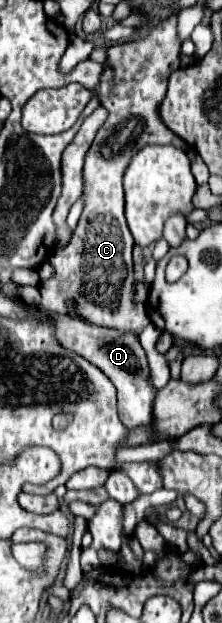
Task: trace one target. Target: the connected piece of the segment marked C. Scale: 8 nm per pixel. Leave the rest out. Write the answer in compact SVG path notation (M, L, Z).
M170 16L168 20L160 22L146 38L136 38L132 42L114 44L106 52L104 70L98 82L98 88L94 88L90 94L92 98L98 98L98 102L108 110L108 118L98 130L86 160L82 168L82 180L84 180L84 208L78 220L76 234L66 244L66 248L56 250L52 254L52 264L56 268L56 276L48 282L40 282L40 306L48 312L66 314L66 298L76 300L76 310L88 318L90 322L98 326L108 326L120 332L134 332L140 334L148 324L150 318L146 314L146 308L142 304L134 302L134 274L132 274L132 234L126 226L124 218L124 190L122 190L122 176L126 172L126 164L134 158L134 152L138 148L144 148L146 144L172 144L178 148L184 148L186 142L180 136L174 136L174 132L162 122L160 118L160 104L166 94L166 84L170 72L180 68L180 40L176 34L176 16Z

